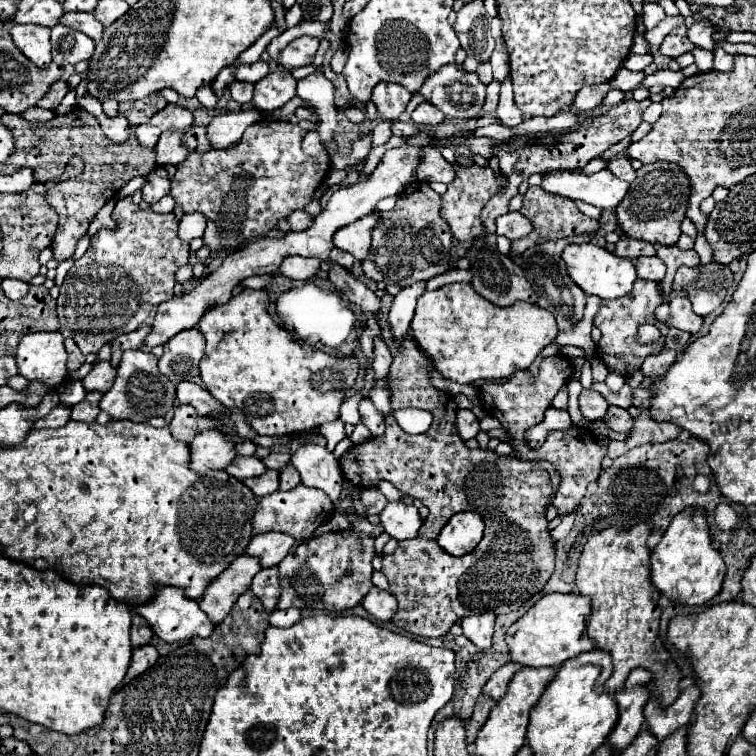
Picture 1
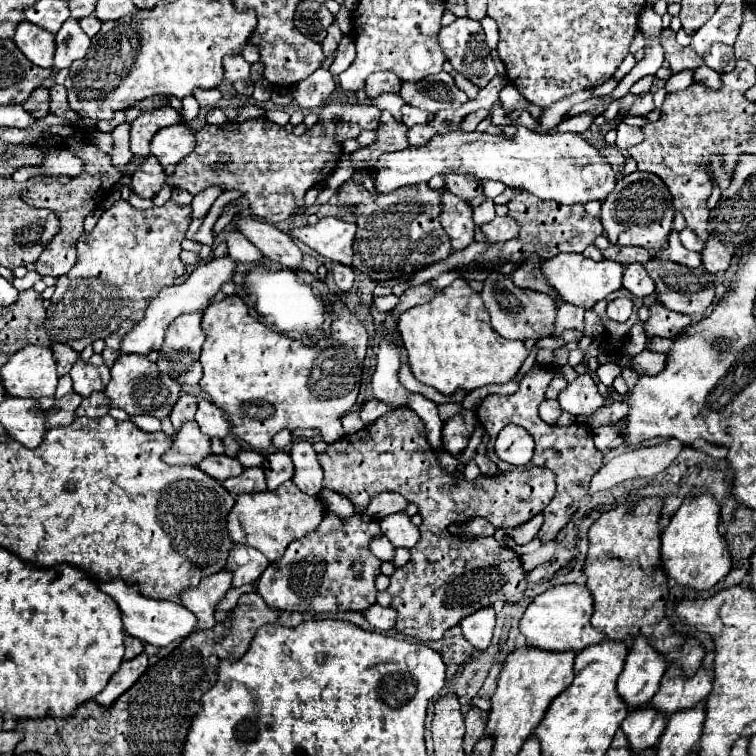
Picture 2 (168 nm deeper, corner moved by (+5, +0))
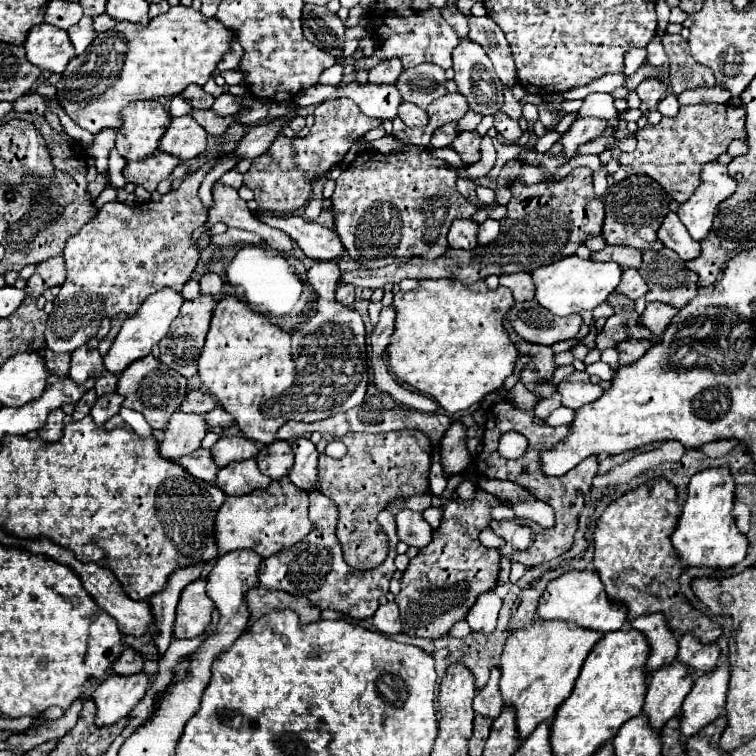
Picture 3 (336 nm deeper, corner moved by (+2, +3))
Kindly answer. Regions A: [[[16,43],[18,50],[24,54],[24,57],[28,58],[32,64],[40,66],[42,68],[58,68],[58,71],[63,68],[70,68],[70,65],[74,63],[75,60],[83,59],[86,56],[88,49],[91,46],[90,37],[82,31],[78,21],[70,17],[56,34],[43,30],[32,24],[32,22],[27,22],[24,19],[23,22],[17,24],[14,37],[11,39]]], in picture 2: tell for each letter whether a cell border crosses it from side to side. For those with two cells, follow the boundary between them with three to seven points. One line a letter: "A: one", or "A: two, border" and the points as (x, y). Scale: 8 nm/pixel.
A: two, border (55, 34), (55, 45), (52, 52), (53, 67)

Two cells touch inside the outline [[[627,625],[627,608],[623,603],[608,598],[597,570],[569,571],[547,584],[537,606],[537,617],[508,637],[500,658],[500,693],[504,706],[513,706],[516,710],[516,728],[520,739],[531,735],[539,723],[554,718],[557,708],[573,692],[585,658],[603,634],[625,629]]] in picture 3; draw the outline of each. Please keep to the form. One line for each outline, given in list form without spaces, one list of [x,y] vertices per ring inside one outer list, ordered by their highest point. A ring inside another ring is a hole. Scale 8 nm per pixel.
[[[597,570],[569,571],[547,584],[537,606],[537,617],[544,620],[563,620],[576,623],[579,627],[595,632],[610,633],[625,629],[628,612],[623,603],[608,598]]]
[[[538,617],[508,637],[500,658],[500,693],[504,699],[504,706],[513,706],[516,710],[516,728],[520,739],[531,735],[539,723],[554,718],[557,708],[573,692],[585,658],[602,638],[603,632],[585,629],[573,622],[559,619],[544,620]]]

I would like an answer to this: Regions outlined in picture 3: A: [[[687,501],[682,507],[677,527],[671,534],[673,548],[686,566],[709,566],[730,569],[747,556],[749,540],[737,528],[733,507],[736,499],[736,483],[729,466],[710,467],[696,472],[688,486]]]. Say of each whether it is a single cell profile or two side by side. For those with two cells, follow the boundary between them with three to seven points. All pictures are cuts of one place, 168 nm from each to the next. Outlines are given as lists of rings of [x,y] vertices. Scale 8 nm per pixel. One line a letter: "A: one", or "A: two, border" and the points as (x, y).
A: one

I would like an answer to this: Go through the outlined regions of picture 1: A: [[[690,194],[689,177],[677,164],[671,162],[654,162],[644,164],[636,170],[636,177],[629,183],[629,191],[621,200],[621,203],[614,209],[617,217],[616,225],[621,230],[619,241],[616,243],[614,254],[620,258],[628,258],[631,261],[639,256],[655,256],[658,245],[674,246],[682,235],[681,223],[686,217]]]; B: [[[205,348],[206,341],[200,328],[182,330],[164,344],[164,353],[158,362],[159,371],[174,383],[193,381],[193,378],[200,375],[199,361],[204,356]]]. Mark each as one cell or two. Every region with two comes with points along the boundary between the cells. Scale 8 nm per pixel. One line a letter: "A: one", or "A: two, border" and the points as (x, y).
A: two, border (621, 234), (644, 239), (656, 246)
B: one

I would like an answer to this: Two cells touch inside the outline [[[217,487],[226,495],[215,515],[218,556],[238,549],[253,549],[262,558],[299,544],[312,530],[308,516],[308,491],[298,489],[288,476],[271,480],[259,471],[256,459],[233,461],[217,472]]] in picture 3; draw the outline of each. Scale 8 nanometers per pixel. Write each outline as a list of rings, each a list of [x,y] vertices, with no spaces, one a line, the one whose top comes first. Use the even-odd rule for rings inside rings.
[[[251,458],[233,461],[227,467],[223,467],[217,472],[215,484],[226,496],[242,497],[267,489],[271,482],[270,477],[259,471],[256,459]]]
[[[288,476],[272,480],[267,489],[247,496],[226,496],[215,515],[214,534],[218,556],[238,549],[253,549],[262,558],[299,544],[312,530],[308,516],[308,491],[298,489]]]

